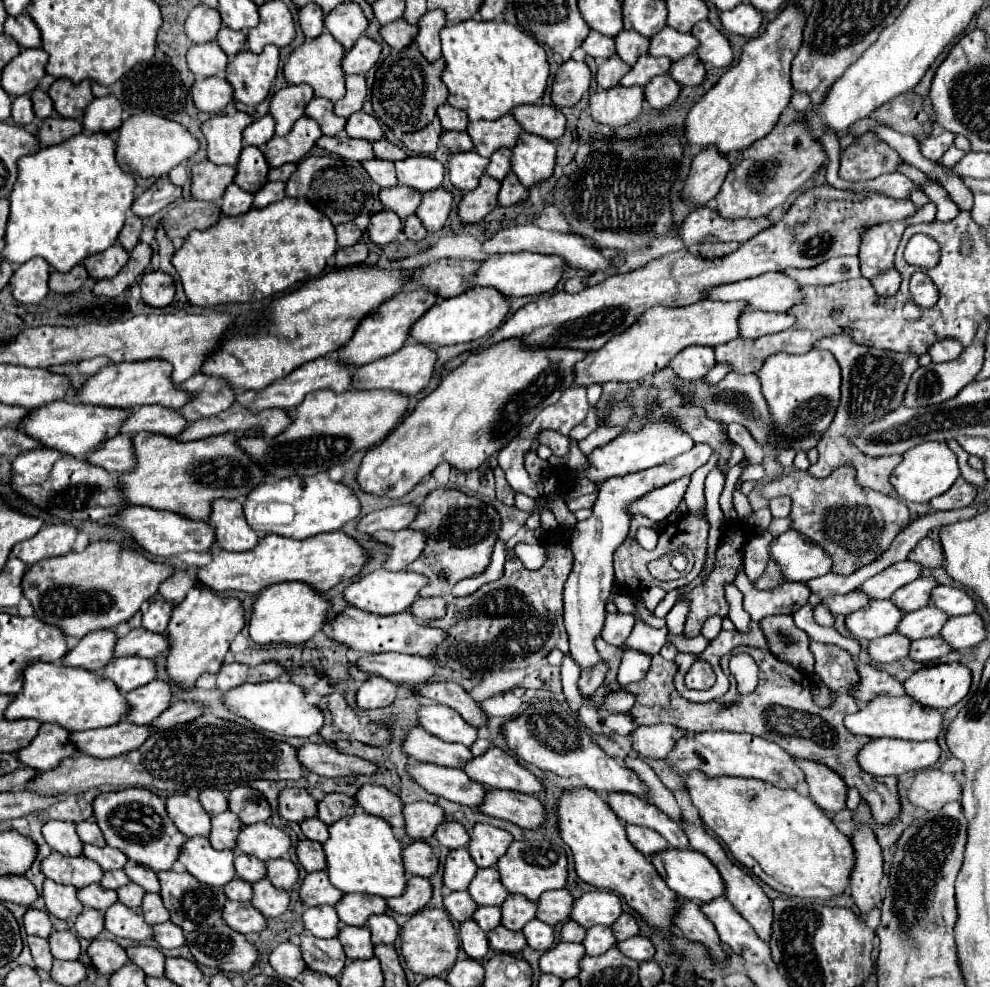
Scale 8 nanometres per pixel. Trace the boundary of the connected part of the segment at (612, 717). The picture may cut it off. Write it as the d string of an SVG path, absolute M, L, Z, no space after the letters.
M623 712L623 714L609 714L603 724L609 728L609 730L615 730L619 736L629 736L637 724L635 724L635 718L631 716L631 712Z

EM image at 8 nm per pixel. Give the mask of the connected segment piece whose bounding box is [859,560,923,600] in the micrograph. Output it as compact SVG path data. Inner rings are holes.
M903 560L903 562L897 562L897 564L889 566L889 568L885 568L877 576L869 578L863 586L859 586L859 590L869 594L873 600L891 598L891 594L895 590L899 590L901 586L913 582L921 574L923 574L923 566L921 564L911 562L911 560Z

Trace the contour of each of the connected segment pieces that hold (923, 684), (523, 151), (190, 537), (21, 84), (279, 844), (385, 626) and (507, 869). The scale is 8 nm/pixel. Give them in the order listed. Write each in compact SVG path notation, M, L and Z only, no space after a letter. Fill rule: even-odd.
M959 662L923 666L907 678L903 686L917 702L947 710L967 696L971 688L971 670Z
M523 132L517 138L517 144L511 148L511 172L525 188L547 180L553 174L553 166L555 144L541 136Z
M129 506L125 508L117 520L117 526L127 530L149 554L153 556L173 556L187 550L193 552L207 552L215 542L215 528L209 526L205 520L191 520L177 512L169 510L153 510L149 506Z
M29 48L21 50L19 56L13 58L3 68L1 74L1 86L11 98L29 94L33 88L37 88L39 80L45 76L45 64L47 64L47 54L43 48Z
M257 822L241 828L233 850L267 862L273 858L281 858L289 850L289 846L291 840L283 830L275 828L269 822Z
M347 608L343 614L337 614L333 620L329 620L325 630L329 638L367 654L403 652L403 654L413 654L421 658L435 658L435 648L447 640L447 630L433 628L419 622L409 610L401 614L393 614L393 616L381 616L381 614L371 614L359 608Z
M521 840L513 842L509 850L499 858L497 870L501 874L501 882L509 892L523 894L531 902L537 902L537 898L545 890L565 888L567 884L567 856L561 846L555 846L547 840L543 840L543 852L541 852L541 840Z

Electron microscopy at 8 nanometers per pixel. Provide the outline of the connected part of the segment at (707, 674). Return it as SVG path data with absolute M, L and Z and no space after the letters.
M695 660L691 670L685 676L685 684L689 688L697 688L697 690L709 690L715 684L715 674L709 662L705 660Z

